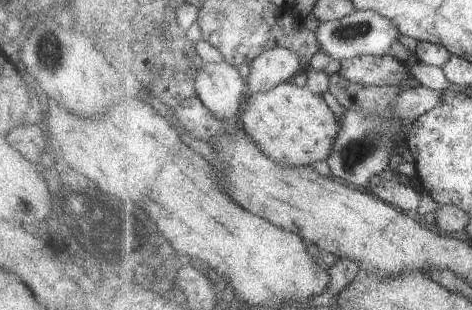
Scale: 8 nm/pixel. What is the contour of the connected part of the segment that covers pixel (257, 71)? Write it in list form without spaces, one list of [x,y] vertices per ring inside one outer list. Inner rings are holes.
[[[274,48],[263,53],[250,66],[248,95],[267,93],[289,82],[305,69],[297,53],[286,48]]]

